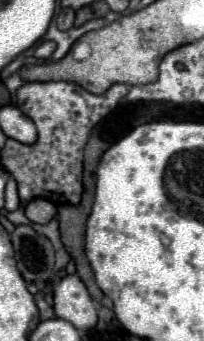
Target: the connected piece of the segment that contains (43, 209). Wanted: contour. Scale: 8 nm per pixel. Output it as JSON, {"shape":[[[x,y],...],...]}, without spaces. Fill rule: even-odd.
{"shape":[[[36,198],[36,200],[32,200],[30,204],[26,204],[24,212],[26,212],[26,216],[28,216],[32,222],[36,222],[36,224],[46,224],[46,222],[50,222],[50,220],[56,216],[56,206],[54,206],[52,202],[44,200],[44,198]]]}

